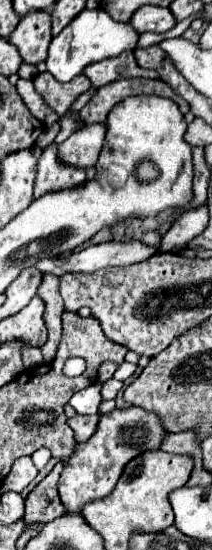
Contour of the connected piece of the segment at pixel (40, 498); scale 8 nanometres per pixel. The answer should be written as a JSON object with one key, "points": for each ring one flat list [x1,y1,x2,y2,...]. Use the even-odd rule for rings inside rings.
{"points":[[58,462,54,470,26,496,24,500,24,510,26,510,26,524,38,522,46,524,58,516,64,516,66,510,62,508,60,496,58,496,58,478,64,468,64,462]]}

